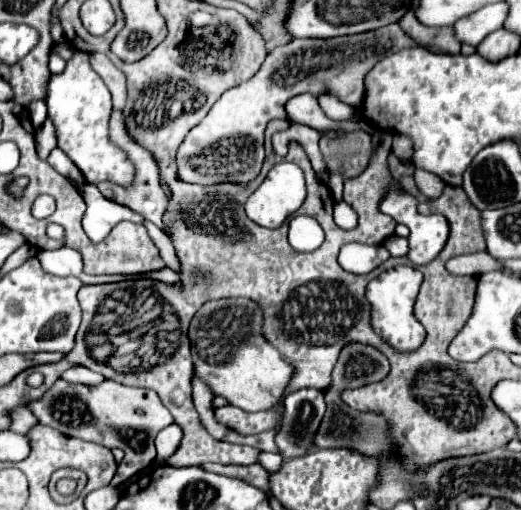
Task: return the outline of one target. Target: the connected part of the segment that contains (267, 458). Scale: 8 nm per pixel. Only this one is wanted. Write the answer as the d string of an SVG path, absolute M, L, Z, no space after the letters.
M262 452L262 454L260 454L260 464L262 464L268 472L278 472L278 468L282 468L282 464L284 464L284 458L282 458L280 454Z

